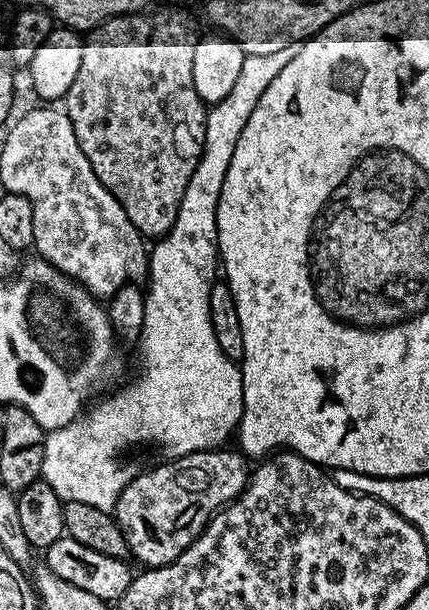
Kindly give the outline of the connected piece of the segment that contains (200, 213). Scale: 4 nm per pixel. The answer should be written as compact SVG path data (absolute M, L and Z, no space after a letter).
M290 46L266 56L246 55L241 64L241 72L237 75L237 84L233 84L229 96L208 109L203 154L177 208L177 220L173 220L173 228L169 228L169 232L149 250L149 273L145 279L143 300L145 316L137 342L139 379L129 383L116 398L101 403L96 410L88 409L67 426L50 431L41 447L42 481L47 482L49 488L53 488L53 492L57 492L64 503L81 501L93 508L114 511L121 492L133 477L133 470L119 463L119 450L134 442L156 442L159 446L175 446L176 455L193 454L197 450L210 450L226 443L223 441L238 431L243 415L243 371L240 363L225 356L217 344L213 320L210 319L210 290L217 281L215 270L217 274L217 267L221 262L215 213L225 172L229 172L229 160L233 160L233 148L237 148L237 140L241 140L241 132L245 124L249 124L249 116L253 116L257 100L261 100L261 96L265 96L265 88L273 84L273 76L277 76L277 72L281 72L281 68L285 68L285 64L293 60L295 51L296 47Z

